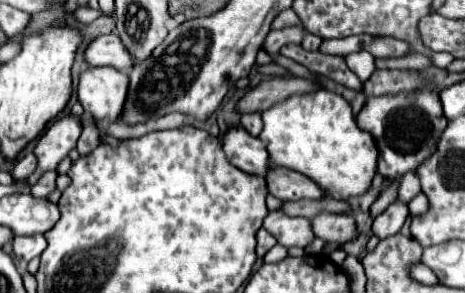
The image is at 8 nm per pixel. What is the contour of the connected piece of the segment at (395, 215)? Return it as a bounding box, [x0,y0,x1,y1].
[373,203,409,239]

